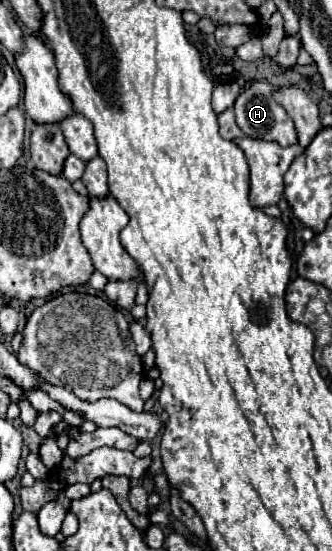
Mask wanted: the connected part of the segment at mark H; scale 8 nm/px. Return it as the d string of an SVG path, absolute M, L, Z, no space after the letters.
M255 80L251 88L247 88L243 94L237 96L233 110L235 110L235 118L237 118L237 126L243 130L245 136L249 138L263 138L263 140L271 140L277 142L279 146L291 146L297 144L297 132L293 126L293 120L289 118L289 114L285 112L283 106L279 106L273 98L271 98L271 90L273 86L267 80Z

